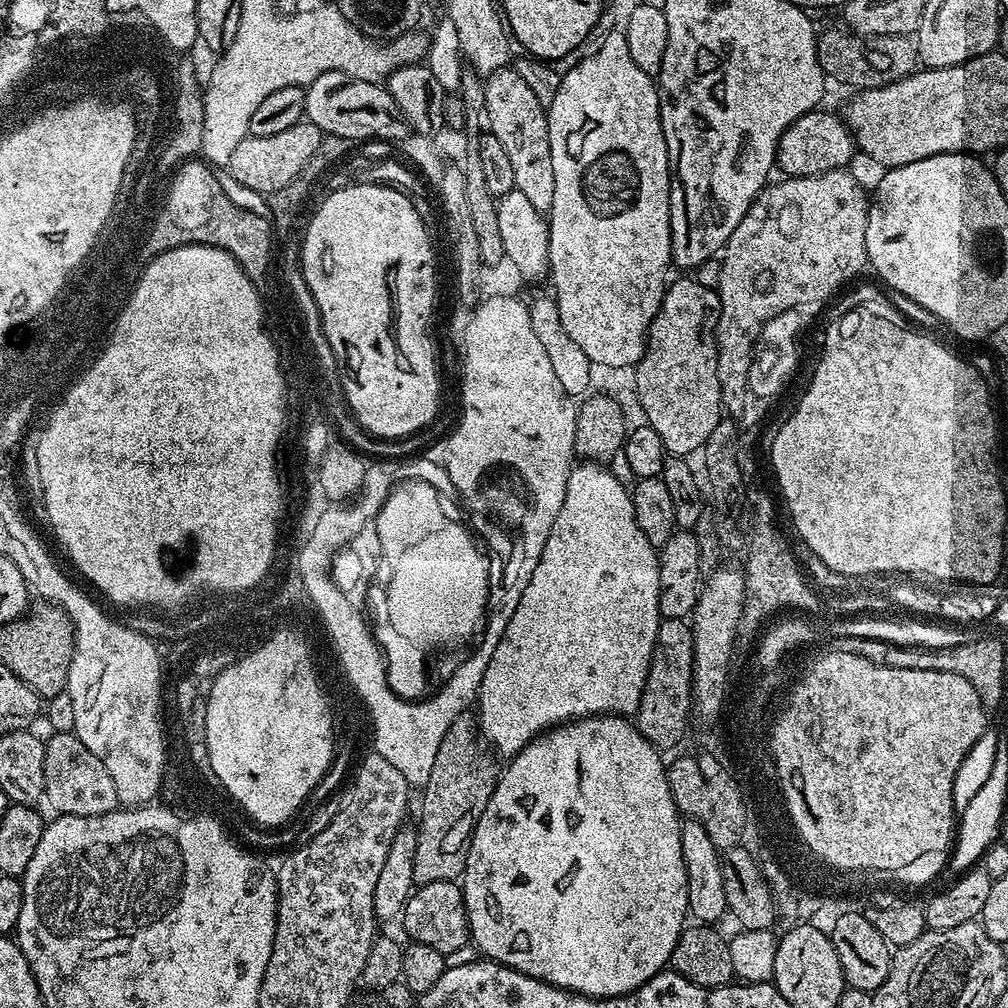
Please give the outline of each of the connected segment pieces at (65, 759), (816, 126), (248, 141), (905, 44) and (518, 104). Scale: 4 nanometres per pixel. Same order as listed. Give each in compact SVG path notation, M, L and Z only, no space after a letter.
M75 731L55 732L47 737L45 743L45 786L44 796L57 809L57 813L66 816L94 816L98 804L94 804L94 794L102 794L102 784L110 774L106 766L76 737Z
M813 110L802 114L785 132L776 147L776 163L775 167L784 171L785 177L790 176L813 176L819 172L835 172L844 170L849 167L848 163L852 160L852 152L854 153L854 141L852 132L847 124L839 115L836 116L832 112L820 112L821 110Z
M301 122L290 126L290 130L282 130L279 134L265 136L245 136L238 146L234 146L234 154L230 154L226 171L244 188L252 192L269 192L275 194L286 188L291 182L292 173L307 160L316 142L323 133L318 126Z
M847 30L821 31L816 38L816 49L825 77L849 84L852 90L886 86L912 75L918 68L916 45L906 36L857 36Z
M507 66L491 72L484 80L487 131L506 150L514 170L515 191L526 194L534 210L551 213L554 202L554 162L550 162L550 134L546 106L530 91L515 67Z

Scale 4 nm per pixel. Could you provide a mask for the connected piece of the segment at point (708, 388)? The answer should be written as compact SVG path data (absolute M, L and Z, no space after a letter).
M695 278L674 280L664 289L662 306L648 328L644 357L634 369L634 399L644 411L643 419L658 430L665 453L688 458L691 452L703 449L714 426L722 419L716 353L720 293L702 286Z

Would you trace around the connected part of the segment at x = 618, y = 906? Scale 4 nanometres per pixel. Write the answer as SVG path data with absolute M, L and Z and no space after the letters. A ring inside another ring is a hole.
M605 714L569 720L567 724L531 740L507 761L508 769L499 773L490 802L486 802L482 818L478 818L462 877L470 940L481 957L495 960L535 980L553 984L555 988L564 988L580 996L594 996L597 1000L637 992L647 980L669 967L674 946L686 927L688 895L680 837L682 816L670 794L668 770L660 756L658 749L637 733L631 719L620 714Z

